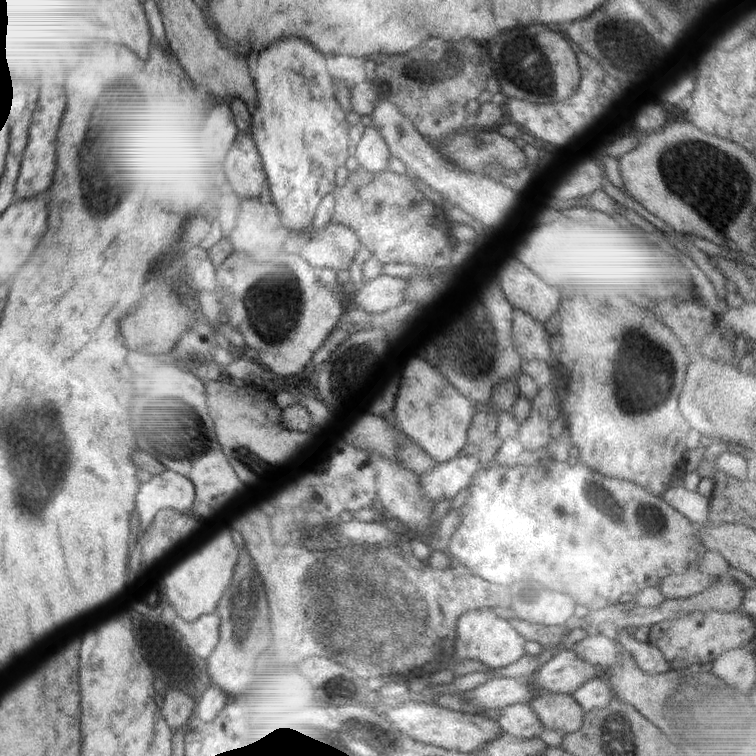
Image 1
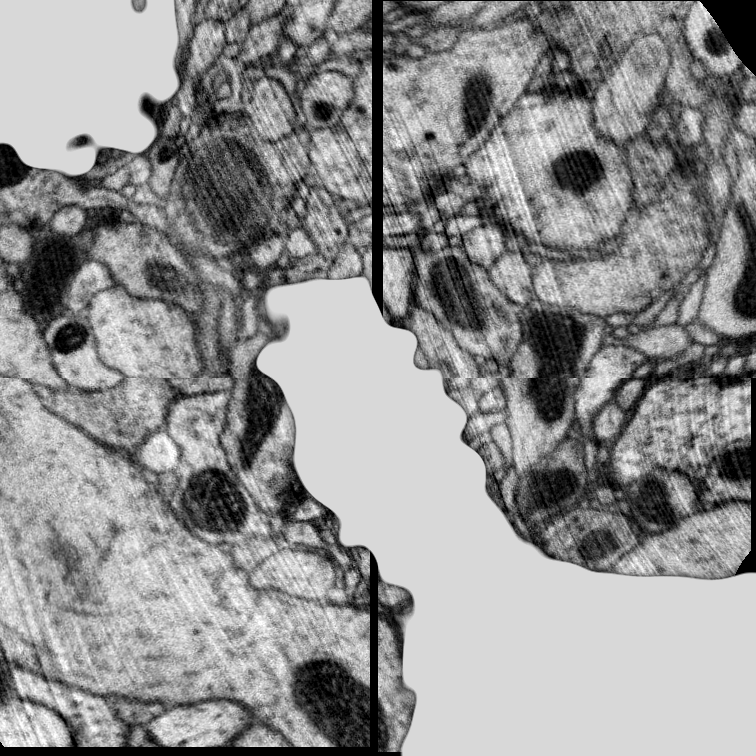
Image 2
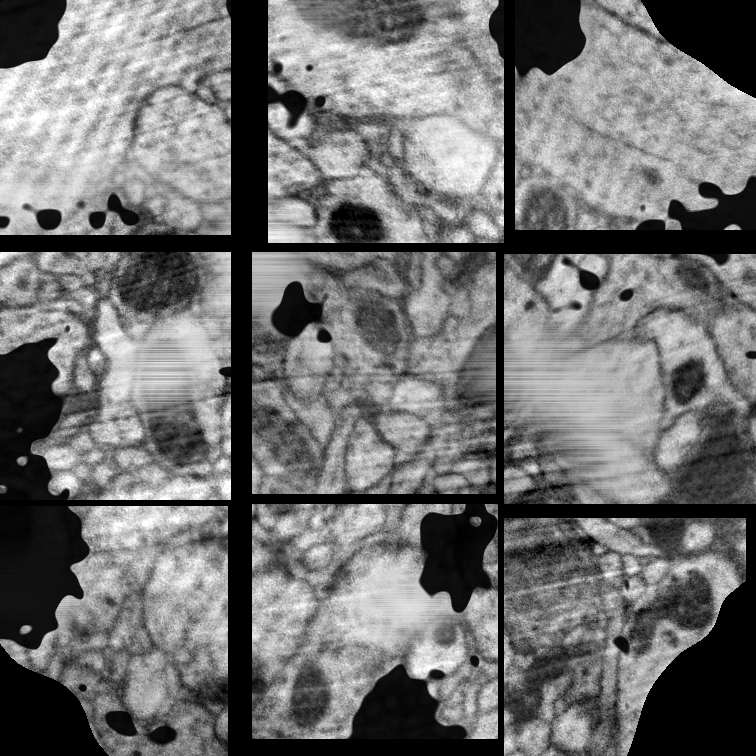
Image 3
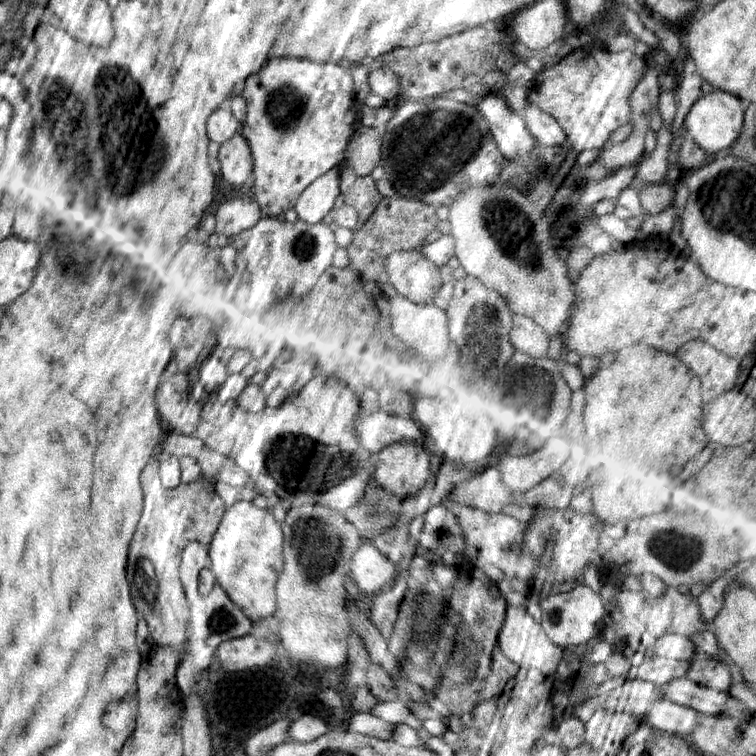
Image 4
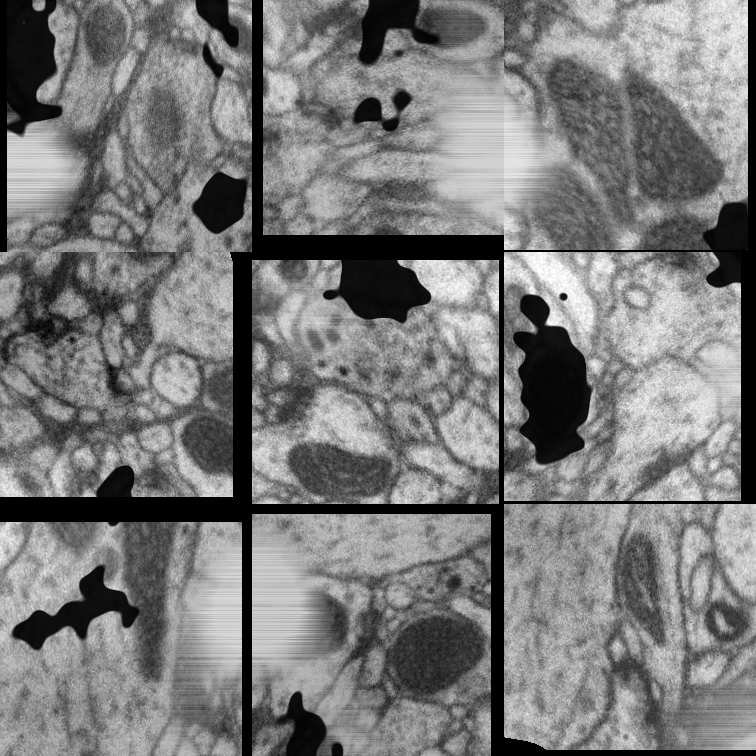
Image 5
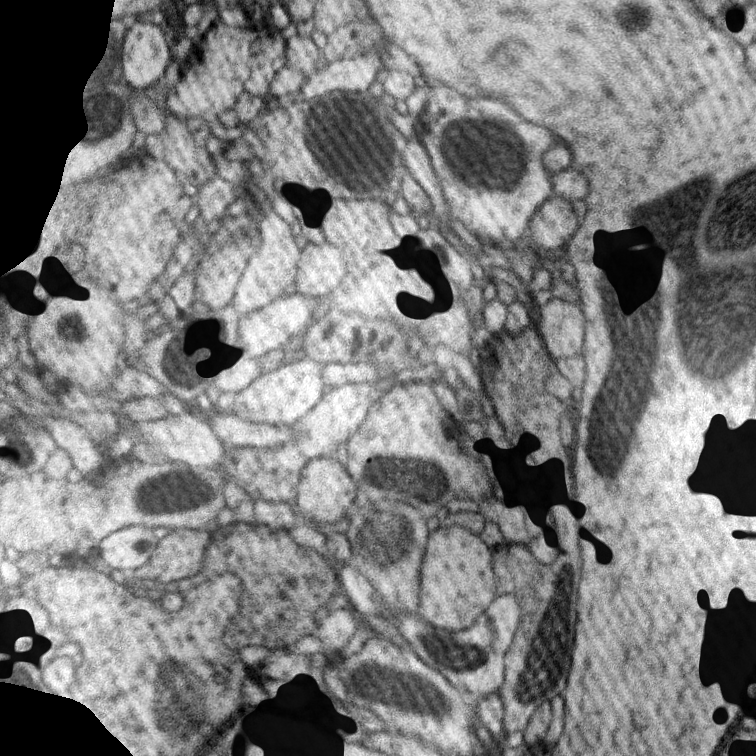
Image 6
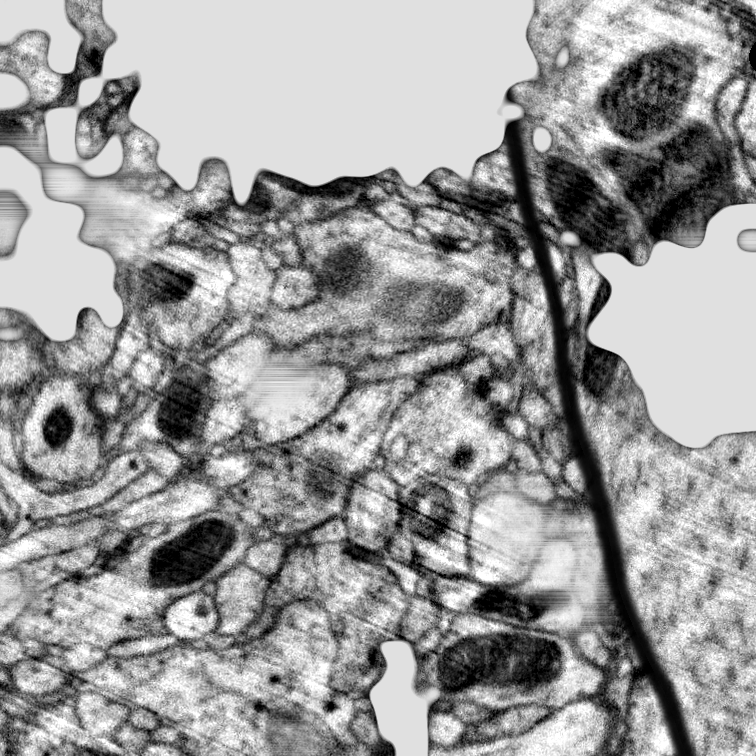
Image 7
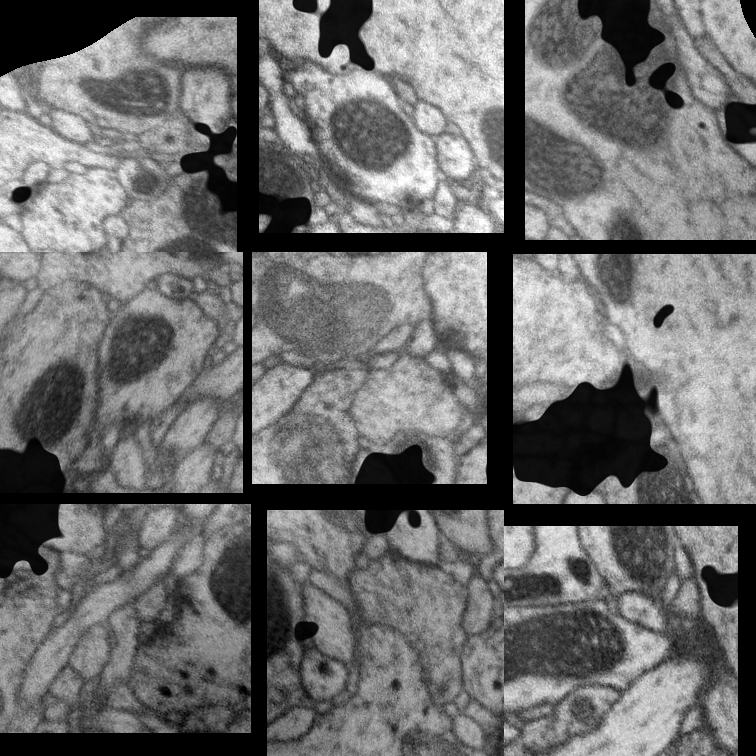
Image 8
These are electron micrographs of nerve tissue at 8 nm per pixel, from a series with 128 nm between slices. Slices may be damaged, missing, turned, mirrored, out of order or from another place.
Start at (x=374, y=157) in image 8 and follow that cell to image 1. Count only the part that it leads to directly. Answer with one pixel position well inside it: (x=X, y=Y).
(x=302, y=134)

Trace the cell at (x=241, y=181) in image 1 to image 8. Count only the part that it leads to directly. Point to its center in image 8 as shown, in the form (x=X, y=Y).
(x=454, y=155)

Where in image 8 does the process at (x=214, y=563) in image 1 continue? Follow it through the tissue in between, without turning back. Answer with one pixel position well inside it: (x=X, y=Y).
(x=523, y=499)

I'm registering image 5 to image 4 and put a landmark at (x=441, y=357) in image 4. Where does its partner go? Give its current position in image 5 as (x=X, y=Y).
(x=476, y=364)

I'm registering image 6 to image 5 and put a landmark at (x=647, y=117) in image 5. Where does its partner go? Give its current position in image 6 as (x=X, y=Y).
(x=710, y=193)

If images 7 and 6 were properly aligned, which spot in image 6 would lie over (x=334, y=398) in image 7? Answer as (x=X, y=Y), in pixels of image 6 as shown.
(x=314, y=393)

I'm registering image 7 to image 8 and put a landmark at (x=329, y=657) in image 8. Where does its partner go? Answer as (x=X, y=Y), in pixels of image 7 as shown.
(x=216, y=607)

